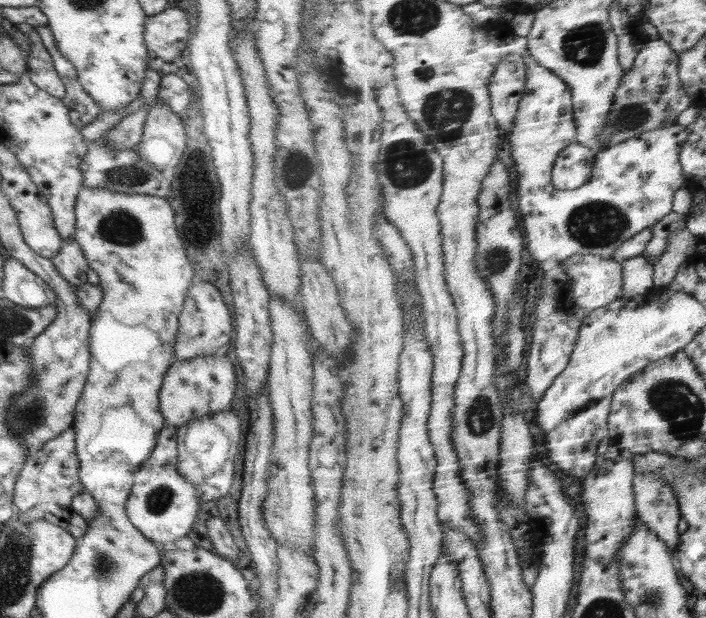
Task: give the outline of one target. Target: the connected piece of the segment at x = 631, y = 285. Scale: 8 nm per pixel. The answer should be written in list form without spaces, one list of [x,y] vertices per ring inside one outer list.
[[[643,255],[623,264],[623,292],[622,297],[636,298],[656,288],[656,265]]]

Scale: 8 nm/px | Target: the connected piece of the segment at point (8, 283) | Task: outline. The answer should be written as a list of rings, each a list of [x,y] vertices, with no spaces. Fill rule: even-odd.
[[[7,257],[4,258],[4,278],[3,278],[3,291],[4,296],[17,304],[18,306],[26,306],[20,298],[20,292],[24,286],[30,286],[34,284],[36,288],[40,288],[46,296],[45,306],[52,306],[55,304],[56,295],[55,292],[51,289],[49,284],[46,284],[39,276],[36,276],[31,270],[28,270],[26,266],[22,265],[20,261]]]

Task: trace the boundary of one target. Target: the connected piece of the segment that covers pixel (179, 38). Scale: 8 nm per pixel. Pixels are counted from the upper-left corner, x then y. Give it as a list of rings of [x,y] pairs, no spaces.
[[[184,2],[179,7],[147,16],[144,33],[147,51],[162,58],[164,62],[173,62],[175,58],[184,57],[182,51],[190,40],[188,17]]]

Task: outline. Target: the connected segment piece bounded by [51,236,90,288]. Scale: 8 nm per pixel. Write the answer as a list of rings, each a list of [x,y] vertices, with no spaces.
[[[74,236],[64,240],[55,255],[56,257],[51,259],[52,265],[64,280],[76,288],[87,282],[86,272],[90,270],[90,267],[88,267],[88,261]]]

